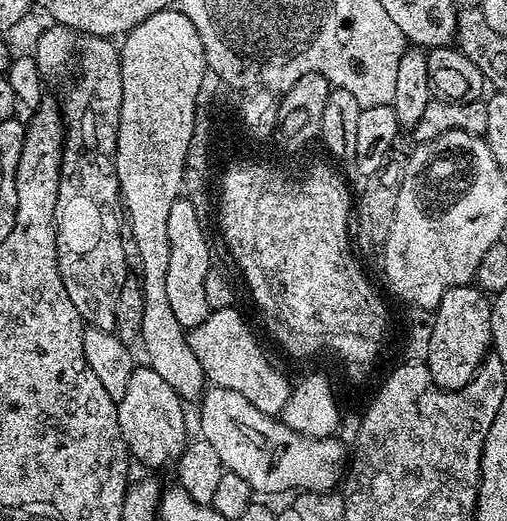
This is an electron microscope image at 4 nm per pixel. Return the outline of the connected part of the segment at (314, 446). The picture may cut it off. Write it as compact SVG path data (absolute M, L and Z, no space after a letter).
M211 386L204 389L202 398L198 399L198 406L202 441L213 444L217 456L221 456L224 471L241 476L241 480L250 484L252 491L259 493L260 490L263 494L283 494L286 490L331 492L340 485L349 454L337 437L311 438L299 434L278 417L261 412L261 408L253 408L253 404L249 404L249 400L241 396L241 392L233 392L233 388Z

